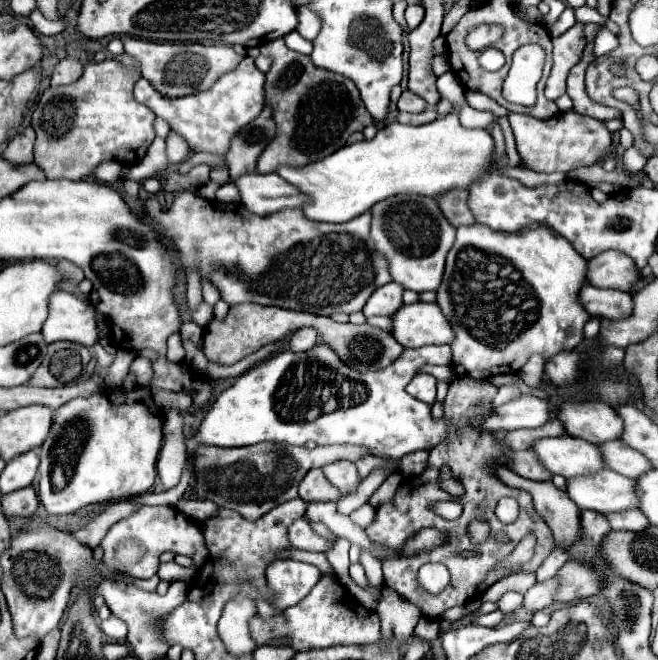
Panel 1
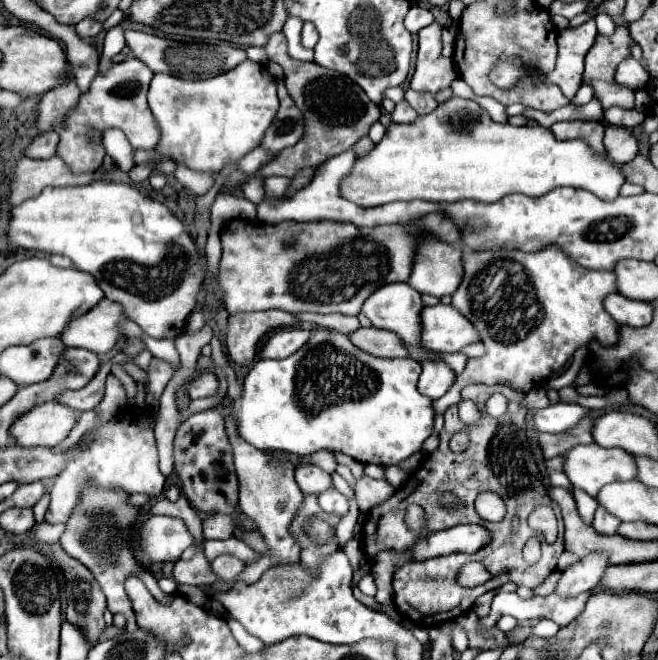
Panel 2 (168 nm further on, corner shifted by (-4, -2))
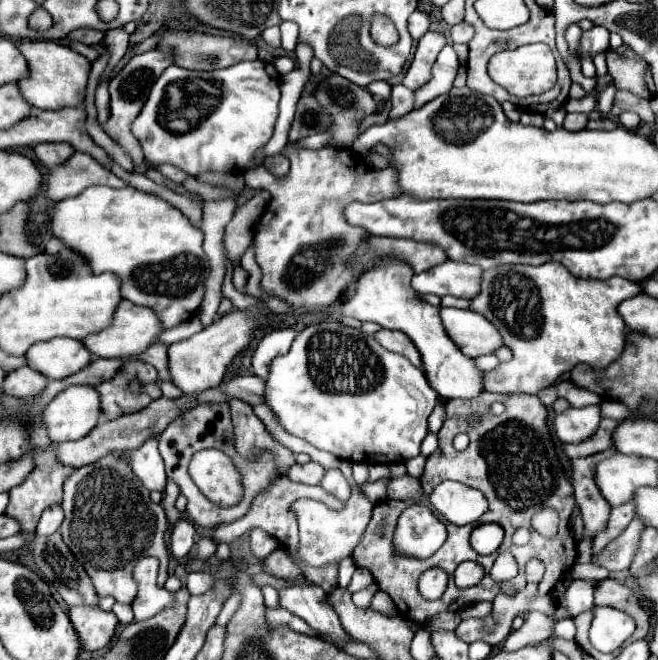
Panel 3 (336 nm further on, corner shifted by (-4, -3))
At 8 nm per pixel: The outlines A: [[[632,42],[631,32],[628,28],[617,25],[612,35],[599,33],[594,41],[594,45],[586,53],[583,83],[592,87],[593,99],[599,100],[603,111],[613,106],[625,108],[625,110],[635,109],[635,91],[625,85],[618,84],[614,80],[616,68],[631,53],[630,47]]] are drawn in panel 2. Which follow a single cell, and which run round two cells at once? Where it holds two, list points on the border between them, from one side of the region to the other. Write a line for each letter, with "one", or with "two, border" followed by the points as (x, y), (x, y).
A: one

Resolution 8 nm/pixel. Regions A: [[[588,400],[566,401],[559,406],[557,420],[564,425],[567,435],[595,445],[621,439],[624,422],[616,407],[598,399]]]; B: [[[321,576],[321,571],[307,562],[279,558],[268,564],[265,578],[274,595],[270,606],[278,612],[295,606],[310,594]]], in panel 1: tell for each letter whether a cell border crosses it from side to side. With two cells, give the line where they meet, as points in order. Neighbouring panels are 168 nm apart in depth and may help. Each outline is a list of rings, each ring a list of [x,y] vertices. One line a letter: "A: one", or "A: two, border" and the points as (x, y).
A: one
B: one

